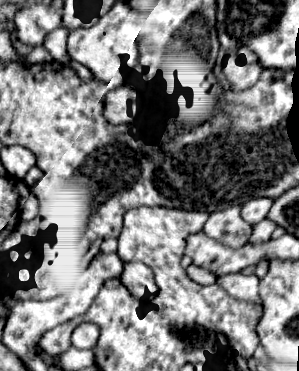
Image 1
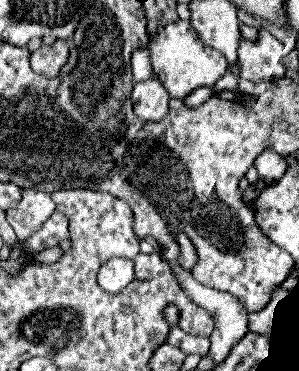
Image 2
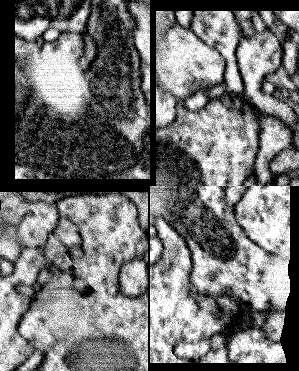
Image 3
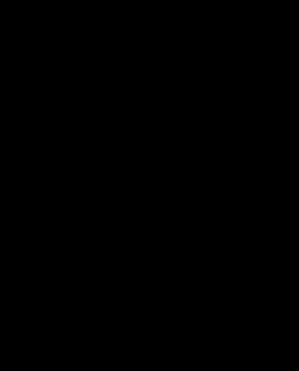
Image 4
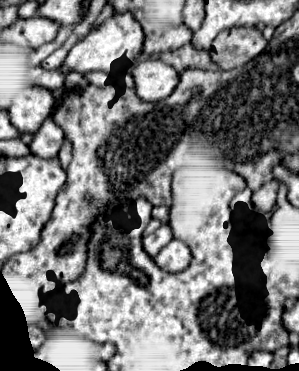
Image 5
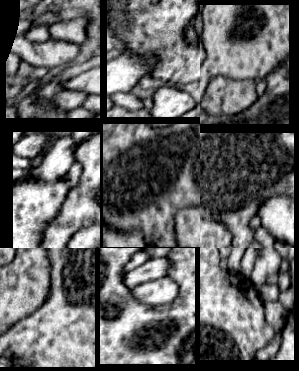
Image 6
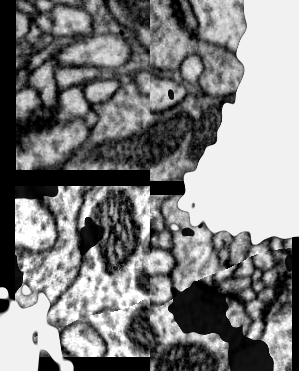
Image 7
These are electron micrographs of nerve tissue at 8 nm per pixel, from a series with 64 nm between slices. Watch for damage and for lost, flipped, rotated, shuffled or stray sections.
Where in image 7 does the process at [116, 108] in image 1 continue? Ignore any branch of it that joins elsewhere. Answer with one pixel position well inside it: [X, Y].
[158, 95]

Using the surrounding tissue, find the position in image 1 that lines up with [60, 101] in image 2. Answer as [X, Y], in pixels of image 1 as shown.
[215, 118]

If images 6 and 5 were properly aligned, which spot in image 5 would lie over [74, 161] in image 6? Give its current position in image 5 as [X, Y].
[64, 127]

